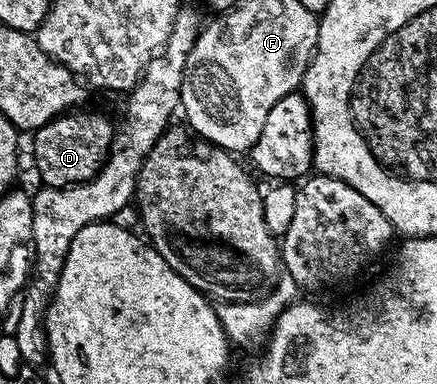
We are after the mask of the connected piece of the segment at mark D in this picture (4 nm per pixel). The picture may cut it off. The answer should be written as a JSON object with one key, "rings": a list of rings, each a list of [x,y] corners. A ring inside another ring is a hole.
{"rings":[[[81,107],[76,111],[62,113],[60,117],[48,121],[42,129],[36,130],[33,137],[33,165],[41,176],[40,184],[51,189],[66,189],[68,185],[78,185],[90,181],[105,166],[109,151],[113,148],[115,125],[109,122],[105,113],[96,113],[90,107]]]}

